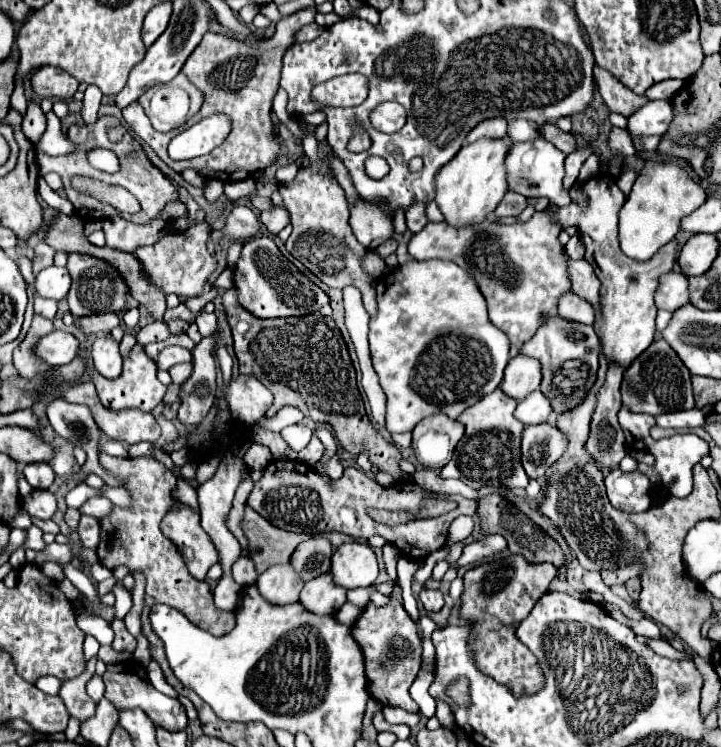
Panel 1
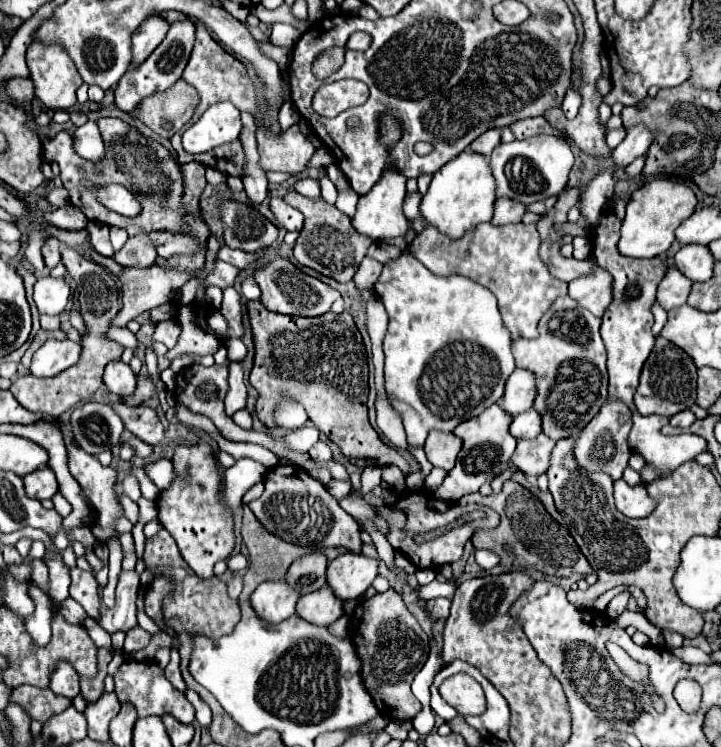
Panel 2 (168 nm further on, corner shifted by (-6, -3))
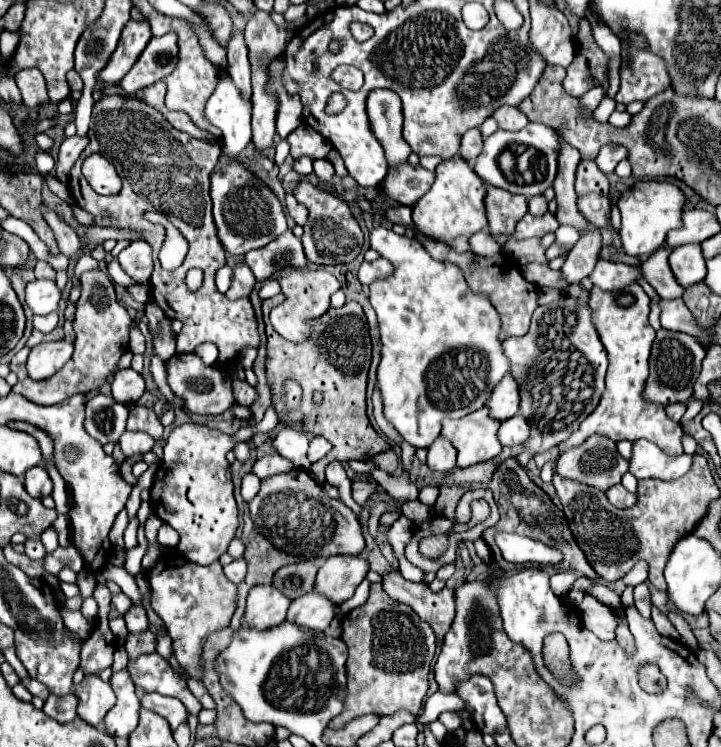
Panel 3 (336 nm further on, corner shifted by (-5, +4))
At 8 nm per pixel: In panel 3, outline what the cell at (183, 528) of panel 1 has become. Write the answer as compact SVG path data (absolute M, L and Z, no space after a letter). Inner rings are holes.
M202 424L176 426L164 446L162 464L156 470L150 488L150 506L154 514L180 534L178 552L196 564L216 562L232 542L238 528L238 508L230 480L226 454L238 444L250 440L252 426L242 426L234 436L222 434Z

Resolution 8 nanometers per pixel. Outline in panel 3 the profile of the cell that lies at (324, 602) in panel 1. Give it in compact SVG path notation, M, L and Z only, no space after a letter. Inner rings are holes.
M310 592L292 600L286 620L312 630L326 630L334 618L334 608L332 600L324 598L320 592Z

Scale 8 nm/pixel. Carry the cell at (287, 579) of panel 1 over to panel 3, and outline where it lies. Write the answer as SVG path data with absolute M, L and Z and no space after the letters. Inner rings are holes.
M272 584L268 586L254 586L248 594L244 626L254 626L258 630L266 630L278 626L286 620L286 612L290 608L290 598L286 598L278 588Z

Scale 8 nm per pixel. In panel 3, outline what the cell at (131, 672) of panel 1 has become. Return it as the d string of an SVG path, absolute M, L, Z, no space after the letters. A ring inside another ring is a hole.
M142 654L128 662L128 672L132 682L142 692L160 692L164 696L178 698L188 714L198 714L202 710L200 702L190 694L186 680L174 672L174 668L158 654Z

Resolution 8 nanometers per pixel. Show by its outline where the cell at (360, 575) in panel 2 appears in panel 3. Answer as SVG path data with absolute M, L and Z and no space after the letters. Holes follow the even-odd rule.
M330 556L318 570L316 590L336 604L348 600L368 574L368 562L360 556Z

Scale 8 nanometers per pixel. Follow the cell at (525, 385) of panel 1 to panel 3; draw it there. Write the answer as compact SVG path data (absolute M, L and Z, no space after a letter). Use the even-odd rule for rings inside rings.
M506 374L506 378L498 382L494 394L490 396L488 408L490 408L490 416L500 422L512 418L520 410L520 392L512 374Z

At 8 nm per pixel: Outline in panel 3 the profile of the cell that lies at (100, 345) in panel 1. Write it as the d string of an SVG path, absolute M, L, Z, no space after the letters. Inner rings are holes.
M126 368L114 374L114 382L112 382L114 400L122 404L130 404L130 402L138 402L142 394L144 394L144 378L138 372Z

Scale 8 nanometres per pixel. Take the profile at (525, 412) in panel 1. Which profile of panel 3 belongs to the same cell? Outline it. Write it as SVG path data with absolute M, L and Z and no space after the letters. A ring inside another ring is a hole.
M516 414L508 420L504 420L500 424L500 430L498 430L498 440L504 444L504 446L518 446L518 444L524 444L530 436L530 426L526 422L526 418L522 414Z

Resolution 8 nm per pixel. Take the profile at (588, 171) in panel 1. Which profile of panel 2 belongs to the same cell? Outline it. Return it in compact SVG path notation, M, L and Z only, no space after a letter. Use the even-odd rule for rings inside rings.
M621 127L621 129L613 129L608 130L606 135L606 143L613 150L626 136L625 127Z

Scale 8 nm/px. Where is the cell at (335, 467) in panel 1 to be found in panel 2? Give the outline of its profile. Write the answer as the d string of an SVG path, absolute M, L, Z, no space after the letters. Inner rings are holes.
M331 481L329 485L327 485L327 491L337 499L337 501L341 501L343 497L347 497L349 493L351 493L351 483L347 483L347 481Z

